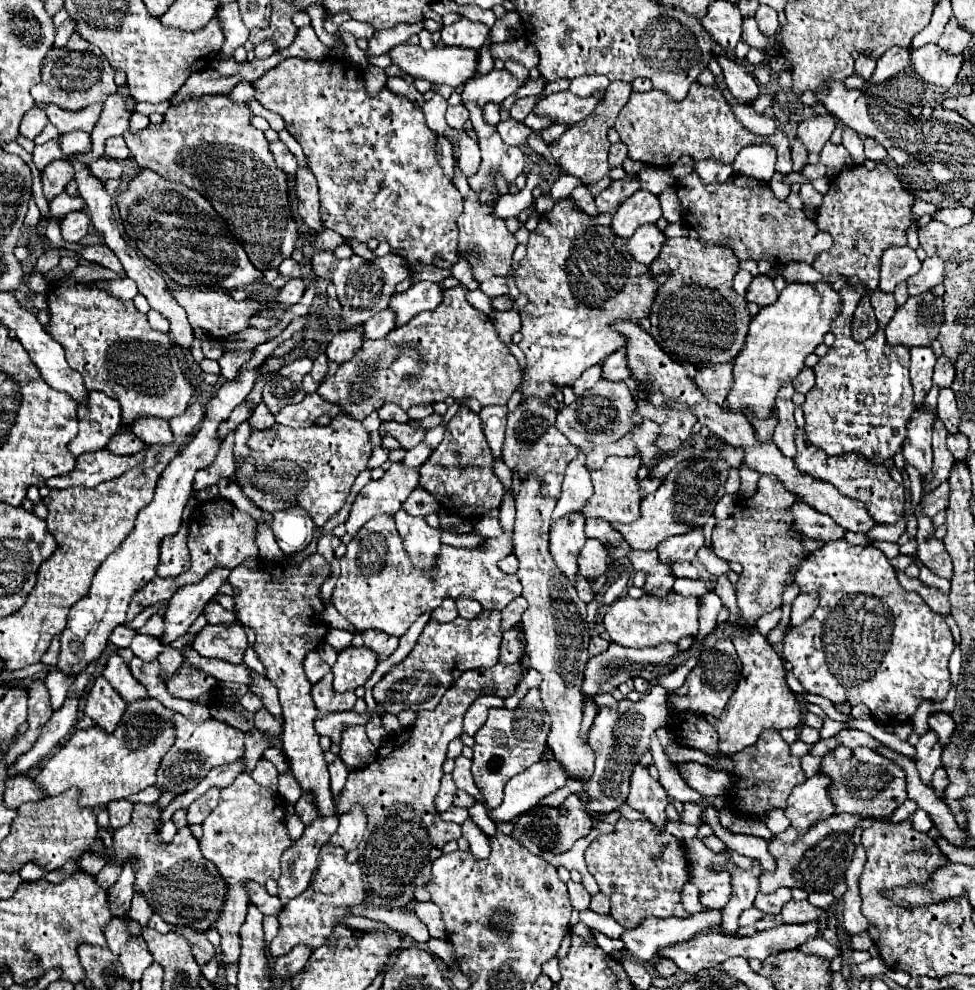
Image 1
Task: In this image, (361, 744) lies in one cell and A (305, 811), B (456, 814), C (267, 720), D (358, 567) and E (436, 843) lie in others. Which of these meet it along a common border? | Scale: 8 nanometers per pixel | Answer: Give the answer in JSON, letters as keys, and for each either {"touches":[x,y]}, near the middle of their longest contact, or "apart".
{"A":"apart","B":"apart","C":"apart","D":"apart","E":{"touches":[368,763]}}

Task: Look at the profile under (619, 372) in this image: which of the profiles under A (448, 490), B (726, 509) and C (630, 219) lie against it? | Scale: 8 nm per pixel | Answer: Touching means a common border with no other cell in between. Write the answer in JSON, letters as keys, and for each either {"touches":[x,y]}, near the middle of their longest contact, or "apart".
{"A":"apart","B":"apart","C":"apart"}

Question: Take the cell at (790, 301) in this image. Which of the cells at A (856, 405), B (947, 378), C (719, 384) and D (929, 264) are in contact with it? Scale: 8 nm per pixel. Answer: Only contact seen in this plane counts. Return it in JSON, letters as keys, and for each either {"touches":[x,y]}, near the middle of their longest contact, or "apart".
{"A":{"touches":[836,313]},"B":"apart","C":{"touches":[732,381]},"D":"apart"}

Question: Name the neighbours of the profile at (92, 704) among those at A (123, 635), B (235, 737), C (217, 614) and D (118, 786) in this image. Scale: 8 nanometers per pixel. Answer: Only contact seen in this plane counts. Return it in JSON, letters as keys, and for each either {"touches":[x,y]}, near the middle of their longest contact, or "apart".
{"A":"apart","B":"apart","C":"apart","D":{"touches":[115,726]}}

